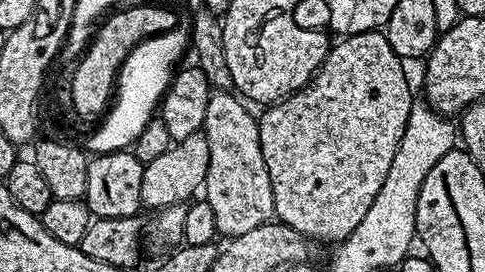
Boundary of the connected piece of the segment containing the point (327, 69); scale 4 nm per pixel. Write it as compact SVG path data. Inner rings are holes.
M368 30L362 34L350 34L342 37L338 44L330 45L329 55L323 60L323 64L313 75L311 81L303 88L299 88L294 94L289 94L279 102L274 102L268 107L265 115L259 118L259 144L263 148L263 160L267 164L267 172L271 176L271 192L273 193L273 213L276 221L295 228L303 237L316 240L322 238L325 242L340 244L345 241L355 228L363 221L363 216L371 209L375 196L379 193L379 187L387 177L387 171L391 169L391 160L395 160L395 152L403 140L403 128L407 128L407 116L411 116L411 108L415 101L415 95L409 91L409 78L405 75L406 63L391 48L381 30Z

